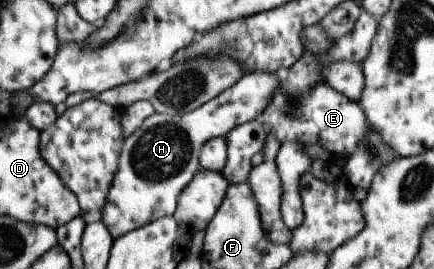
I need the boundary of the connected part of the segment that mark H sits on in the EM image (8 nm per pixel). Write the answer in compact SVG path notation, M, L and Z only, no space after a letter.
M246 73L233 86L220 92L209 102L185 114L169 116L161 113L149 115L133 134L123 140L117 159L117 170L108 188L104 205L98 217L114 240L129 231L149 224L158 218L171 217L180 192L200 169L198 154L200 148L212 138L225 138L234 127L257 119L269 104L271 95L279 88L275 73Z

